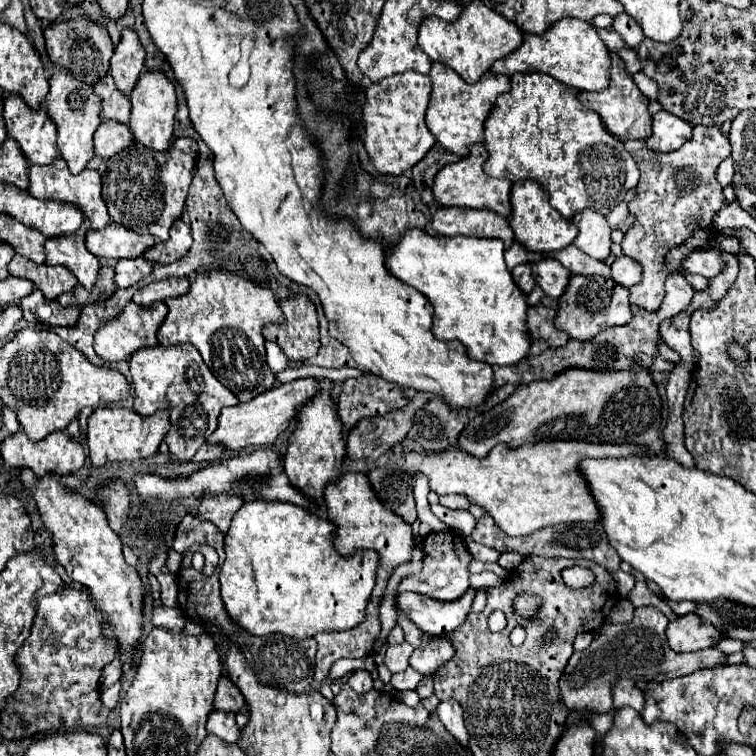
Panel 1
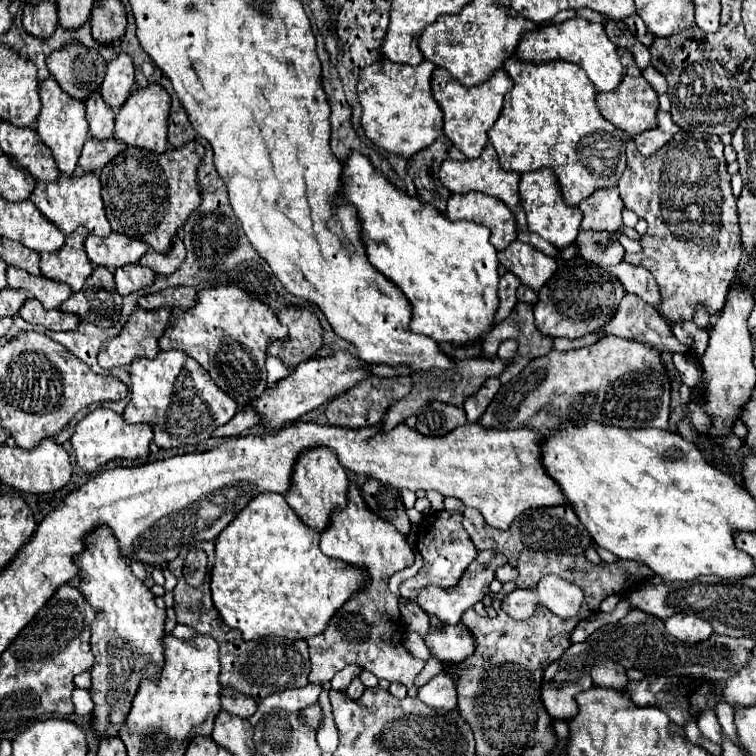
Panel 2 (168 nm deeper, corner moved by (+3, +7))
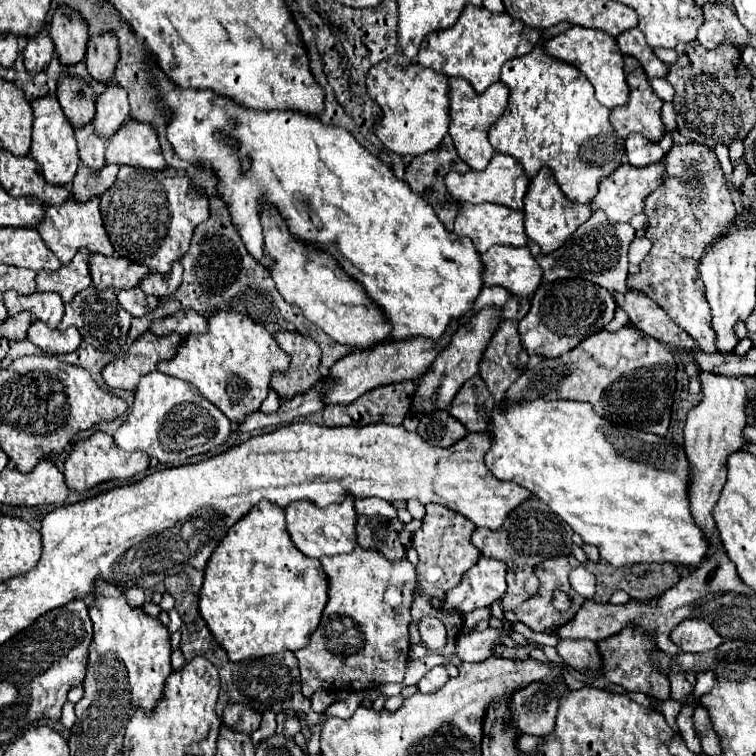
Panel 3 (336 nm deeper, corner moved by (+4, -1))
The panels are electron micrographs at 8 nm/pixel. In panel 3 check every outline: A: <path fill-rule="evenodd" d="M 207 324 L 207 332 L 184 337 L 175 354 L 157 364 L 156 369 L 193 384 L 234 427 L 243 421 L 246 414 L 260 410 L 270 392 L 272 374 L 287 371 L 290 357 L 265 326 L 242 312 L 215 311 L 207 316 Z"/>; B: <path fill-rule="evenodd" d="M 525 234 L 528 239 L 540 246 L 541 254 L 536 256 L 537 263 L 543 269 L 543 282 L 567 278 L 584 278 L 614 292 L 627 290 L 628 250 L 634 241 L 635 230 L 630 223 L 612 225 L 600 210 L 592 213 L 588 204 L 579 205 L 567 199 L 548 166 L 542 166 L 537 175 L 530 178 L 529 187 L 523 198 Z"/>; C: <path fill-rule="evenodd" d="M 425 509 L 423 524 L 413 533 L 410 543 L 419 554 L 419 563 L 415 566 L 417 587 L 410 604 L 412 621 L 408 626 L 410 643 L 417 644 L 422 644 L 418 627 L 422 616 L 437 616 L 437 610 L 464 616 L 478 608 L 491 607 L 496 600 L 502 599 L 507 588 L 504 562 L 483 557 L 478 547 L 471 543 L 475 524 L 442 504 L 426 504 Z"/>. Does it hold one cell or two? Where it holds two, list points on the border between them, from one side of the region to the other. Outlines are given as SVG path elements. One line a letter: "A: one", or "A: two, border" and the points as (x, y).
A: one
B: two, border (592, 213), (557, 249), (551, 253), (541, 253)
C: two, border (481, 555), (459, 583), (450, 588), (442, 598), (435, 597), (430, 602), (436, 610)

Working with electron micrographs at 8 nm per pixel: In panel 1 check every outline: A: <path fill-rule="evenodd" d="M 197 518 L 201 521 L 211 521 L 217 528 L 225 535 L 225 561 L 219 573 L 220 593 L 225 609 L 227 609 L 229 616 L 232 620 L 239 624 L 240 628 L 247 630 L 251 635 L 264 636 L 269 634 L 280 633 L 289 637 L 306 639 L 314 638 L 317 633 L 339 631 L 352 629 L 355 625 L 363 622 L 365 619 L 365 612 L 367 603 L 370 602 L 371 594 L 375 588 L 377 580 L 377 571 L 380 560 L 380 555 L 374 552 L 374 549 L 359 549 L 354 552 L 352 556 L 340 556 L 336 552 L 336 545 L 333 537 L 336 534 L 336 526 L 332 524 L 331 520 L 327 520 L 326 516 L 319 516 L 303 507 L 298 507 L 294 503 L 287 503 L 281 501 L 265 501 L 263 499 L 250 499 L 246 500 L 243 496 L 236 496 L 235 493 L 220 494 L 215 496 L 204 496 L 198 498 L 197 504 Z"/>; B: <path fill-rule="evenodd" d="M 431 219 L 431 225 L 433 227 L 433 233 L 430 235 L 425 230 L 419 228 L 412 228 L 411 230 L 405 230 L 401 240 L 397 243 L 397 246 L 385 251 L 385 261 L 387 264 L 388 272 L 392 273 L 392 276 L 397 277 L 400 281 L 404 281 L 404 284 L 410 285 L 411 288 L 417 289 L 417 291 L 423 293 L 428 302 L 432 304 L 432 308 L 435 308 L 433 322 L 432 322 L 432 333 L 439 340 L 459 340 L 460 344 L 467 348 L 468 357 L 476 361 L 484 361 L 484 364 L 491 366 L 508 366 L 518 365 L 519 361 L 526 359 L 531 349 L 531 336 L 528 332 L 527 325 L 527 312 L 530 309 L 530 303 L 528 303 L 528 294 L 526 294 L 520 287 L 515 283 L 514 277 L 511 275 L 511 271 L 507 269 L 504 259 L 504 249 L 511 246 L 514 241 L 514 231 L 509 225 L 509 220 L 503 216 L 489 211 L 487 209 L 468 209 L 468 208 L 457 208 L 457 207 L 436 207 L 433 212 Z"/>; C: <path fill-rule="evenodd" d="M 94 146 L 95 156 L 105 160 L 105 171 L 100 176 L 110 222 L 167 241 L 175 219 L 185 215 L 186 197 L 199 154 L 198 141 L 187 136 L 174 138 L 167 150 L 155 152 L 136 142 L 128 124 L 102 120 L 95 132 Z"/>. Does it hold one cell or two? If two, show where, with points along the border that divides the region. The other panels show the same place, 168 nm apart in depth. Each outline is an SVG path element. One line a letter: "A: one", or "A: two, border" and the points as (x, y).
A: two, border (246, 500), (234, 512), (228, 529), (224, 533)
B: two, border (435, 235), (455, 236), (461, 234), (477, 237), (496, 237), (503, 242), (504, 248)
C: two, border (136, 142), (122, 148), (105, 160)

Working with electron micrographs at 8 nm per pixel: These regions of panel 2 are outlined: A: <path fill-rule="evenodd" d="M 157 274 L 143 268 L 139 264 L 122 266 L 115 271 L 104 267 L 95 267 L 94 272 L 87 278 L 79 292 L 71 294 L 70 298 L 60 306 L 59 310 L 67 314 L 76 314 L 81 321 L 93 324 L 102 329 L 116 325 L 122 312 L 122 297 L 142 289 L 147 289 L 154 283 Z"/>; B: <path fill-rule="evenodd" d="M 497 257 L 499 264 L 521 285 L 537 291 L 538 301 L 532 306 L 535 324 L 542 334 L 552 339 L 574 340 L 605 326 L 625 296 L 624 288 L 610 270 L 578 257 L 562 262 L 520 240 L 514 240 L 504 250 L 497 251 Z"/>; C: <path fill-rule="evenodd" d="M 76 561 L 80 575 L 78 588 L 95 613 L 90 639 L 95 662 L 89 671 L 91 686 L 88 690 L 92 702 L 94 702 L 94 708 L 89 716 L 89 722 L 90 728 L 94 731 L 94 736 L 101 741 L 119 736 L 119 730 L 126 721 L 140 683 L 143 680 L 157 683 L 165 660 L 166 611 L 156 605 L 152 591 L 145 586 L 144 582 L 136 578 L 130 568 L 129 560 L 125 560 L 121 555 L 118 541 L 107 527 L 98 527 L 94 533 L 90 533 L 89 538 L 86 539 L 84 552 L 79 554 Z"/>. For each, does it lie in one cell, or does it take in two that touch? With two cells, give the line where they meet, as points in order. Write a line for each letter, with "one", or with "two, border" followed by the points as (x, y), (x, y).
A: two, border (113, 271), (112, 278), (115, 289), (122, 296)
B: two, border (558, 260), (554, 272), (539, 288), (539, 291)
C: one

